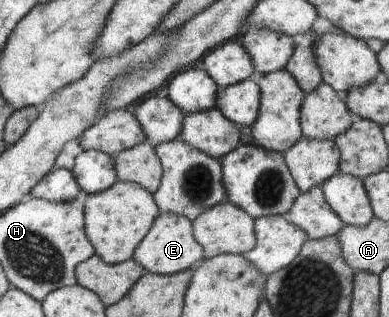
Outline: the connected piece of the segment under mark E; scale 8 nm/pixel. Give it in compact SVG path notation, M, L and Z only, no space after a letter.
M160 213L153 227L149 229L149 233L137 245L133 259L149 274L171 275L193 269L195 265L204 260L204 251L194 238L192 221L189 221L184 215Z

